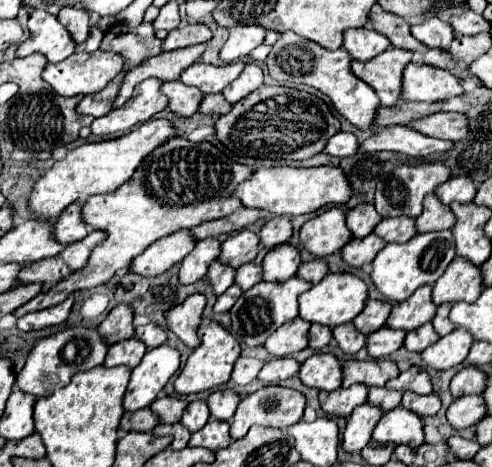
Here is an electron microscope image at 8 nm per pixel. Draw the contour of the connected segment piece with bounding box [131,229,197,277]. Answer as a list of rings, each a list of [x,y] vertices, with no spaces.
[[[179,229],[177,233],[171,233],[169,237],[163,237],[161,241],[155,241],[141,253],[137,259],[131,263],[131,271],[153,277],[159,275],[161,271],[167,271],[175,263],[179,263],[193,247],[195,247],[195,237],[189,229]]]

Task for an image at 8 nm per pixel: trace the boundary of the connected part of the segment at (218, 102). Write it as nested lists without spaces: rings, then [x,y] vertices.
[[[215,93],[215,95],[205,95],[199,111],[201,113],[219,113],[219,115],[223,115],[223,113],[229,113],[231,107],[233,105],[229,101],[225,101],[223,93]]]

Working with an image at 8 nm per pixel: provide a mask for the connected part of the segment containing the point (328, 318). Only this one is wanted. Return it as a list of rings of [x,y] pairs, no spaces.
[[[329,273],[321,283],[313,285],[299,297],[299,317],[309,323],[321,323],[327,327],[337,327],[353,321],[365,307],[367,285],[351,273]]]

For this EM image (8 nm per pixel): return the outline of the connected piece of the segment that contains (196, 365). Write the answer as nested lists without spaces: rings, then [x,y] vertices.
[[[209,323],[209,325],[201,325],[199,331],[197,331],[199,339],[201,339],[201,345],[189,355],[183,371],[179,373],[179,377],[175,379],[175,393],[179,395],[189,395],[189,393],[199,393],[199,391],[207,391],[207,389],[213,389],[213,387],[219,387],[219,385],[225,385],[231,377],[231,371],[233,371],[233,363],[237,361],[239,357],[239,343],[235,341],[235,337],[225,331],[219,323]]]

